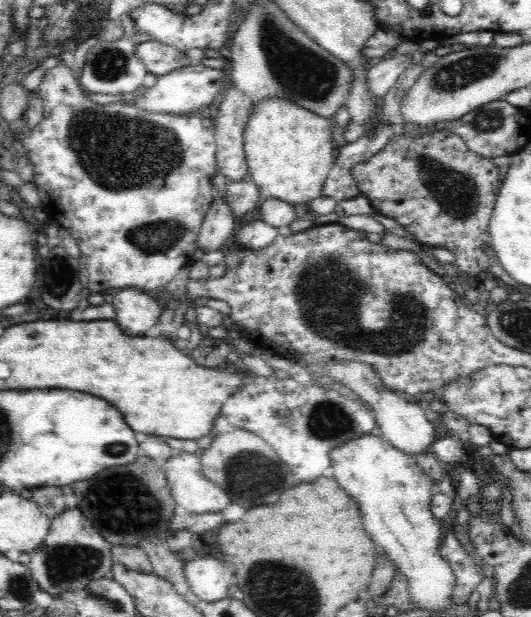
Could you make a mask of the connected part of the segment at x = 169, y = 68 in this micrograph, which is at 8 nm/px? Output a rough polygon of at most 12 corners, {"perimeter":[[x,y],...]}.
{"perimeter":[[155,39],[135,55],[155,76],[192,63],[183,51]]}

